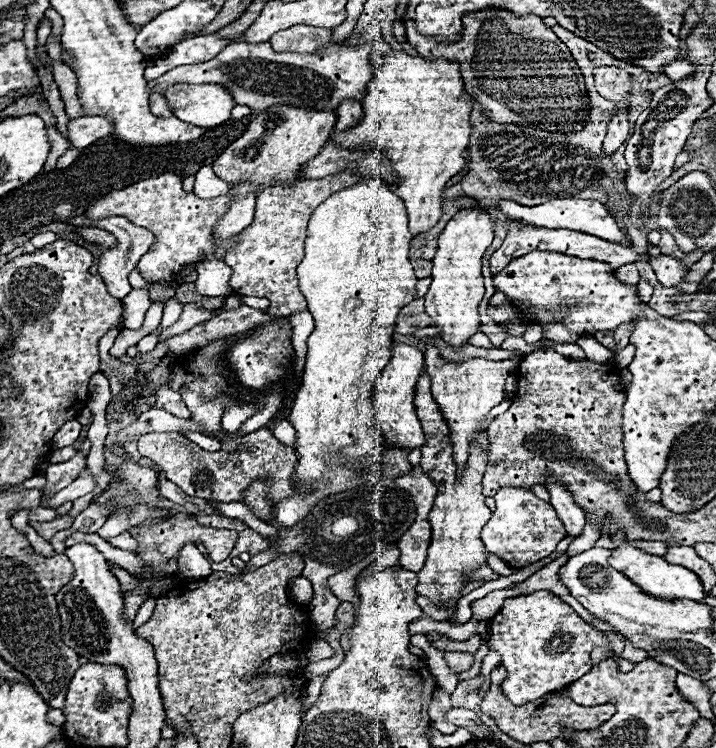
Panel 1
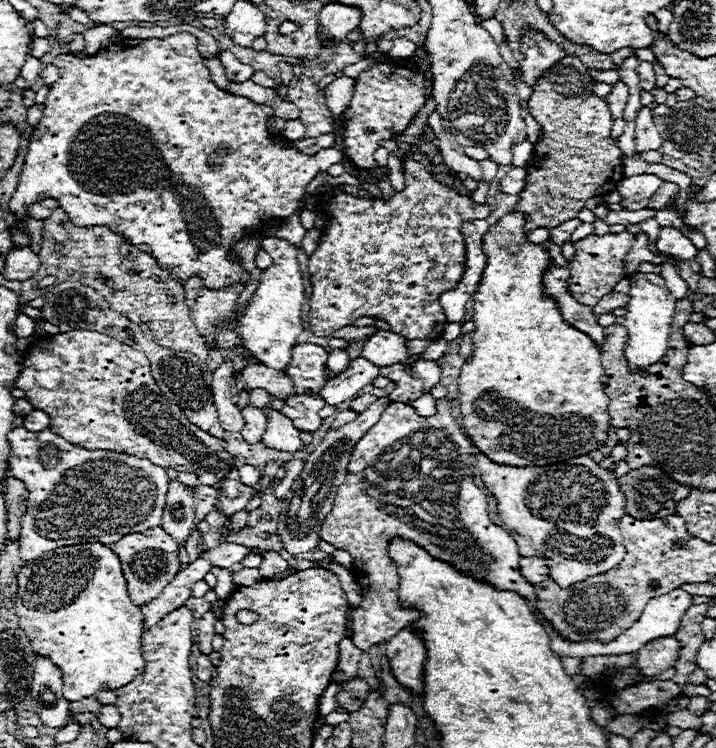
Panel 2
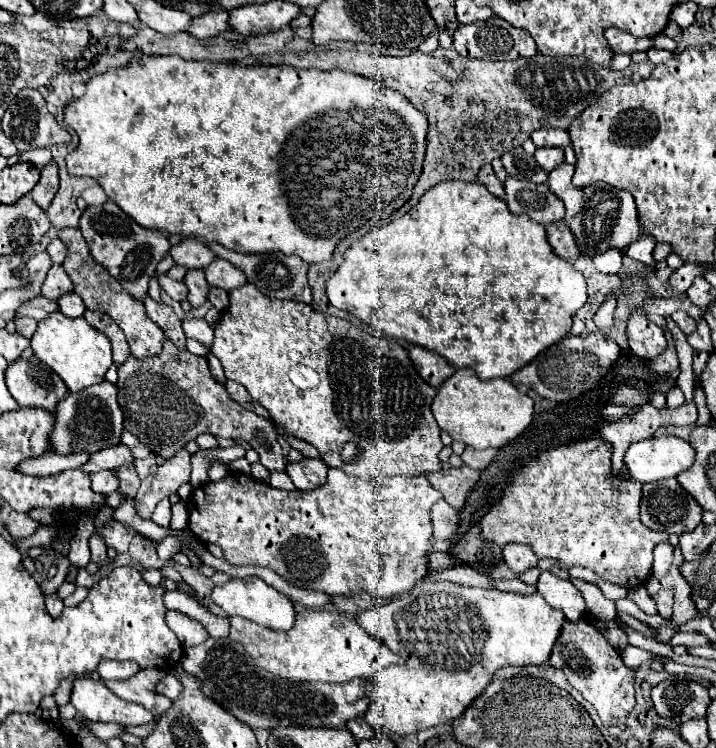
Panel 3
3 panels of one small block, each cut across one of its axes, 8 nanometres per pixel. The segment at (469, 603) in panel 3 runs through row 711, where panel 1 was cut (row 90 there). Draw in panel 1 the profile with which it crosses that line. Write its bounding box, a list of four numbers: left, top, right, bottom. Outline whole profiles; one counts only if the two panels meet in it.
[330,49,474,236]

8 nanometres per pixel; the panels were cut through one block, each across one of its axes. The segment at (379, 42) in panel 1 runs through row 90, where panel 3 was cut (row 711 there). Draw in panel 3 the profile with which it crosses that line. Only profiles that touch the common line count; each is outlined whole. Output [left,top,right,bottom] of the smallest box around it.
[102,638,372,728]

